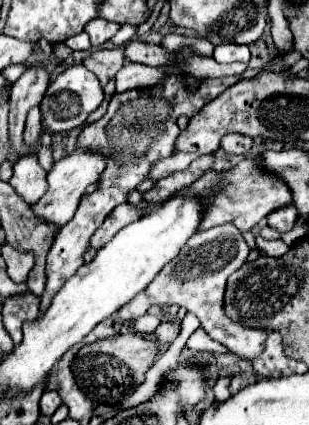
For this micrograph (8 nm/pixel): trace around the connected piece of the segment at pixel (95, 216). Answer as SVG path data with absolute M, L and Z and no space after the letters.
M167 65L163 69L171 71L169 79L165 79L163 85L153 89L143 89L143 91L115 93L107 113L99 121L87 125L81 131L77 147L103 153L107 157L107 169L103 171L101 181L97 183L97 191L93 195L83 195L75 217L57 233L53 241L53 247L47 257L47 287L45 287L45 293L41 295L41 311L47 311L53 295L83 265L83 253L89 245L89 239L95 233L95 229L101 227L103 219L119 203L127 201L129 191L133 191L143 179L149 177L149 169L155 165L157 159L171 155L171 149L175 149L175 139L179 135L177 119L181 115L187 115L187 117L197 115L205 103L213 101L227 87L239 81L239 77L207 79L201 83L199 93L191 93L181 83L185 73L179 69L179 65Z

